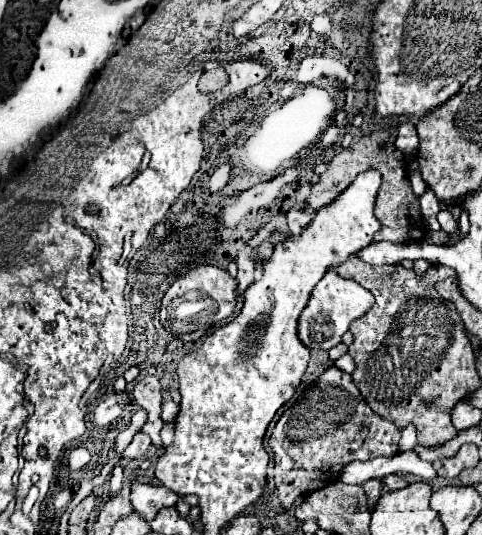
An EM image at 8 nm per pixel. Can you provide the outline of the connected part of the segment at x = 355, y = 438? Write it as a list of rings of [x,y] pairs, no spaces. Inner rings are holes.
[[[335,366],[327,368],[281,414],[269,440],[275,464],[273,478],[283,508],[291,508],[297,498],[333,484],[347,462],[395,456],[399,438],[399,428],[367,406],[349,374]]]

